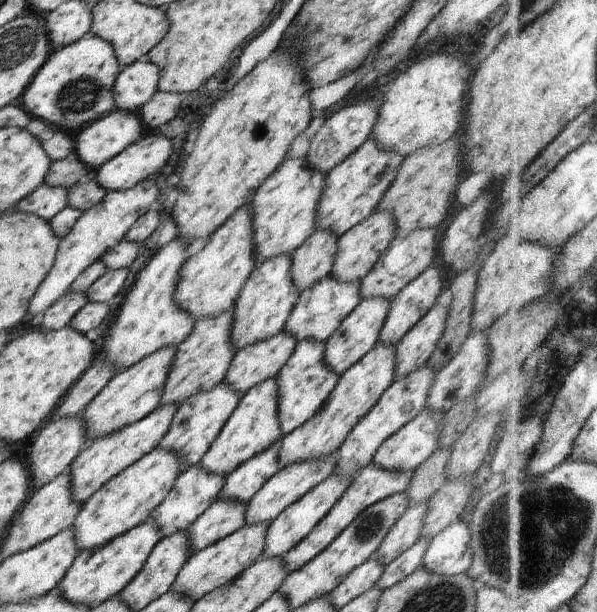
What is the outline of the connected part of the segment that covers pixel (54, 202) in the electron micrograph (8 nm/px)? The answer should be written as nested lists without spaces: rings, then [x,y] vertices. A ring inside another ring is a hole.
[[[43,182],[16,205],[17,210],[21,212],[31,213],[43,220],[50,221],[58,212],[68,206],[68,189],[52,187]]]

